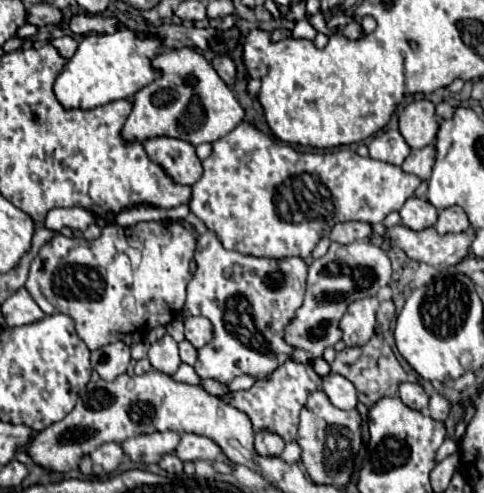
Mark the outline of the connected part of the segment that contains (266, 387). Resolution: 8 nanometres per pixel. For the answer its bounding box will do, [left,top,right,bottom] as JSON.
[223,360,321,442]

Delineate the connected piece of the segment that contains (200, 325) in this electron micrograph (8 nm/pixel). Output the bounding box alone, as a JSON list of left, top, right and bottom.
[185,316,211,348]

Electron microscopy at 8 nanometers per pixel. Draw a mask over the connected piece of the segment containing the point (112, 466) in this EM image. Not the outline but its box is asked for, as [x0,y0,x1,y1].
[79,442,123,476]

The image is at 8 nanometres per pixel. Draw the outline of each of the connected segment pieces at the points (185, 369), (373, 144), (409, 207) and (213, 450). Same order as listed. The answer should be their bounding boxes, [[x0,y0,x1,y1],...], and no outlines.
[[172,363,200,385],[369,130,409,166],[399,198,437,230],[175,434,221,462]]

